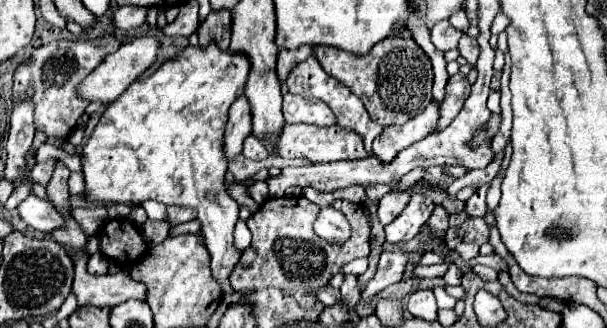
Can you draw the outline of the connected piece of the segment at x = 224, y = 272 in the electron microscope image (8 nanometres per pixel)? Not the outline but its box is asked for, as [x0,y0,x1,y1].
[83,42,251,298]

